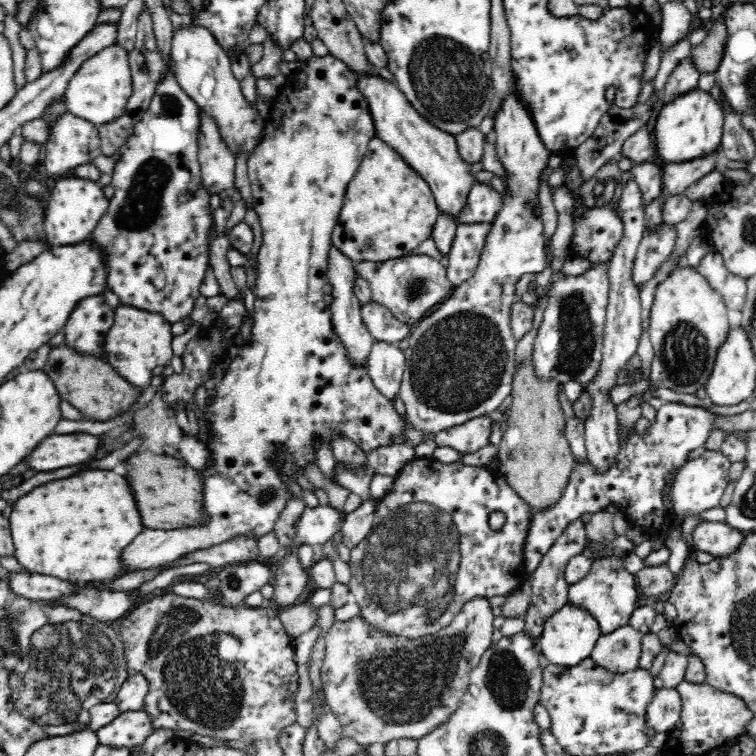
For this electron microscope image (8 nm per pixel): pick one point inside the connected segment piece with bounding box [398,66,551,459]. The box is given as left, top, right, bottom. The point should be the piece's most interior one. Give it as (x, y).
(460, 364)

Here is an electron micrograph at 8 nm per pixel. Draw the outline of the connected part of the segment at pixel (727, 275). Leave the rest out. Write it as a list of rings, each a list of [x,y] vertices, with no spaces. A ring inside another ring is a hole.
[[[712,249],[700,260],[696,269],[719,292],[727,309],[742,310],[747,295],[747,279],[732,274],[724,265],[720,252]]]

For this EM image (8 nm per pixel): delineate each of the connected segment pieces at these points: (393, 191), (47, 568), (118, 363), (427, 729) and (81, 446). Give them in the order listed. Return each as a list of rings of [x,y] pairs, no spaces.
[[[375,137],[370,140],[362,162],[348,183],[339,222],[333,230],[333,245],[352,261],[383,261],[408,255],[432,236],[439,216],[430,185],[390,145]]]
[[[84,470],[76,476],[70,476],[66,480],[56,480],[56,482],[50,482],[50,484],[44,484],[44,486],[38,486],[34,488],[30,494],[22,496],[22,500],[18,500],[14,504],[14,510],[9,516],[11,537],[13,540],[14,557],[20,565],[24,566],[28,572],[38,572],[38,574],[50,574],[50,576],[58,576],[62,580],[68,580],[68,582],[86,582],[86,580],[112,580],[114,576],[118,576],[118,572],[122,570],[122,562],[118,560],[122,550],[138,536],[138,532],[142,532],[142,522],[140,522],[140,516],[138,516],[138,508],[134,504],[134,496],[128,488],[128,482],[126,478],[114,474],[112,470]]]
[[[118,305],[114,309],[115,319],[104,341],[103,359],[110,363],[122,378],[136,387],[150,385],[152,370],[156,366],[171,364],[173,359],[172,326],[159,312],[143,311],[128,305]]]
[[[476,598],[462,606],[460,613],[446,628],[436,624],[434,633],[408,640],[404,636],[387,636],[369,626],[360,615],[346,622],[335,621],[324,634],[325,659],[321,667],[324,697],[329,709],[341,722],[341,732],[361,745],[383,744],[401,738],[419,739],[430,734],[462,704],[469,688],[469,674],[482,655],[493,645],[493,611],[490,600]]]
[[[84,432],[68,434],[50,433],[38,444],[28,460],[28,466],[36,472],[48,472],[62,466],[74,466],[96,454],[100,440],[96,435]]]

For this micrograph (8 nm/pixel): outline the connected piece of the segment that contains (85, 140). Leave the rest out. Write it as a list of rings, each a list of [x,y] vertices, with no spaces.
[[[64,114],[52,126],[44,151],[44,170],[47,170],[49,176],[64,177],[70,168],[92,163],[96,157],[101,156],[97,126],[74,114]]]

